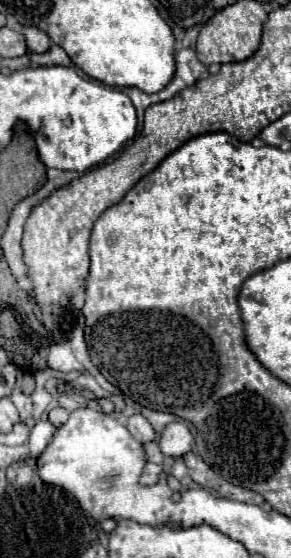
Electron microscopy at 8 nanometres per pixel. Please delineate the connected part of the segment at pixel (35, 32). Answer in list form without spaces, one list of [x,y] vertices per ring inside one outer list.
[[[25,27],[25,29],[23,29],[23,35],[25,35],[25,39],[27,39],[27,47],[29,47],[31,53],[45,53],[45,51],[49,51],[51,41],[49,41],[49,37],[47,37],[43,31],[39,31],[37,27]]]

